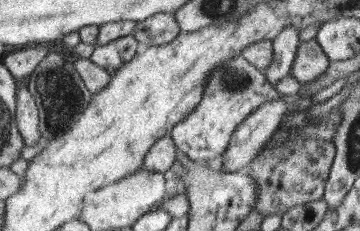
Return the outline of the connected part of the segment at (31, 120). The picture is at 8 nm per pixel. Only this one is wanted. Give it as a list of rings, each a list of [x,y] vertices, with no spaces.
[[[22,85],[19,91],[19,109],[16,110],[16,124],[25,147],[42,144],[38,105],[32,93],[28,93],[28,89],[22,89]]]

